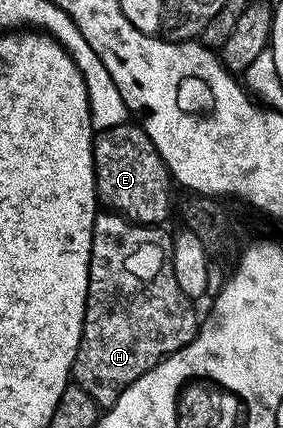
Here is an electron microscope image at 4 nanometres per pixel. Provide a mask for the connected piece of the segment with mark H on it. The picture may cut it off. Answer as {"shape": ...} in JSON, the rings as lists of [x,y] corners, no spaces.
{"shape":[[[114,213],[96,214],[91,230],[87,308],[71,374],[77,386],[85,389],[85,393],[89,393],[89,397],[93,397],[100,408],[112,407],[121,393],[133,385],[133,381],[137,381],[174,351],[180,351],[185,344],[194,341],[195,332],[199,329],[201,319],[195,316],[196,304],[185,293],[181,293],[177,285],[171,252],[172,236],[167,236],[163,230],[162,226],[133,223]]]}

